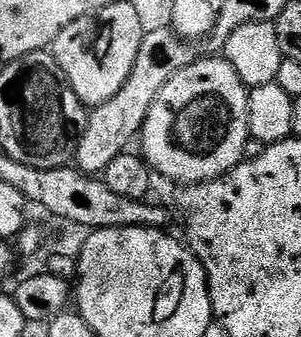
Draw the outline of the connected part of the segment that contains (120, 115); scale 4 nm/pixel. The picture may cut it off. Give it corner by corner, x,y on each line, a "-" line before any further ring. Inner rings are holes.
158,26
155,30
147,29
143,33
140,52
136,52
136,64
132,64
132,72
124,88
120,88
120,92
116,92
116,96
112,96
112,100
108,100
103,106
95,106
89,111
86,127
82,130
82,137
78,139
76,155
76,166
82,173
101,175
108,164
116,160
116,156
127,153
129,146
126,145
141,135
150,105
156,100
156,96
160,96
160,88
164,88
164,84
168,84
168,80
172,80
176,72
199,61
200,53
194,47
197,45
181,38
173,29
163,26

